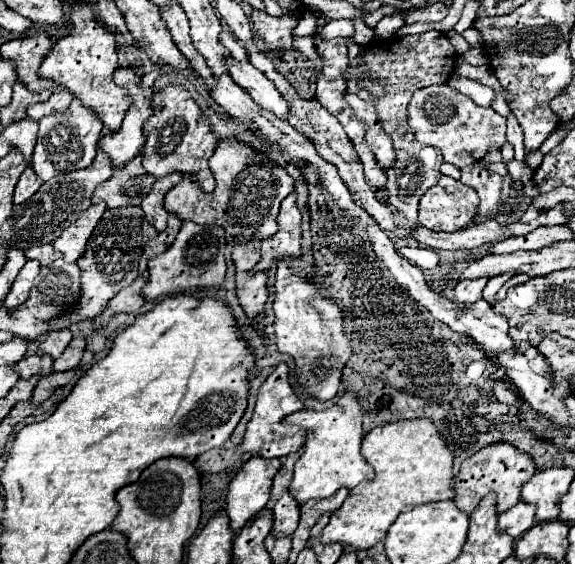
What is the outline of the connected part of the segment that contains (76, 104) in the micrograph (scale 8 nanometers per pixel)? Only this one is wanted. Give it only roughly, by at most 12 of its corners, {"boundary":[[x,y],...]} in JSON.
{"boundary":[[75,98],[39,122],[31,168],[43,182],[87,168],[101,120]]}

